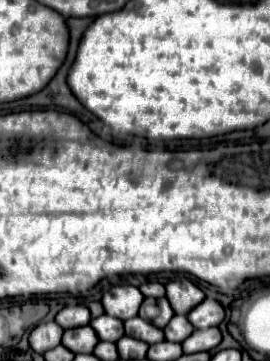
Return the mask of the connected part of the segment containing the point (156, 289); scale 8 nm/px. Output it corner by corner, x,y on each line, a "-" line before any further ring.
146,282
146,284
142,284
140,286
140,290
144,292
144,296
146,298
160,298
160,296
164,296
166,294
166,290
164,290
164,286
162,284
158,284
158,282

